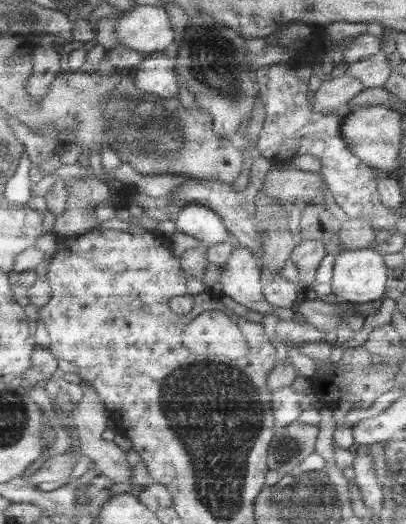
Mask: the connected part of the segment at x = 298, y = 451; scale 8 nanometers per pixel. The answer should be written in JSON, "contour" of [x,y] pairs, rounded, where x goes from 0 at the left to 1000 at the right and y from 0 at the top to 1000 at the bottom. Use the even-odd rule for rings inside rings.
{"contour":[[[736,803],[702,819],[687,819],[663,861],[663,895],[692,903],[732,903],[741,880],[761,868],[776,868],[781,834],[786,815],[746,811]]]}

